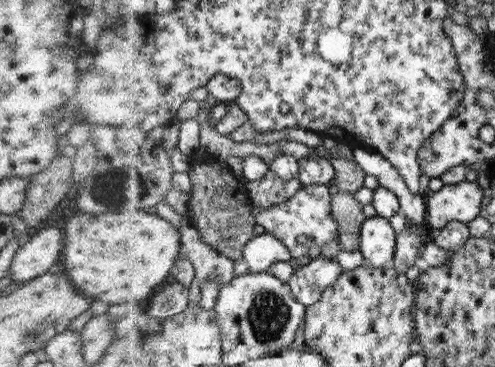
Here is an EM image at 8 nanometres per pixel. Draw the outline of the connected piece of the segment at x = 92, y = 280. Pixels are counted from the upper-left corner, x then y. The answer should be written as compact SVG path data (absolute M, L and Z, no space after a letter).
M150 209L149 213L147 213L147 211L123 211L123 213L107 213L107 215L89 215L89 213L83 213L83 211L81 211L81 213L75 213L75 215L67 221L67 225L65 225L65 233L67 233L67 239L65 239L65 245L63 245L63 257L65 257L65 259L63 259L63 265L65 265L65 271L67 271L69 279L71 279L71 281L73 281L73 283L75 283L75 285L85 293L85 295L91 295L93 299L103 299L103 301L107 301L107 303L113 303L113 305L109 305L109 307L104 308L110 308L111 306L118 308L120 305L117 305L117 303L129 303L129 301L135 301L135 303L137 303L137 301L145 301L147 297L151 297L151 295L155 293L155 289L157 289L159 285L163 285L163 283L169 279L169 275L173 273L173 267L175 267L175 265L177 266L177 263L179 263L182 257L182 232L174 223L167 221L167 219L163 219L158 213L157 215L151 215Z

